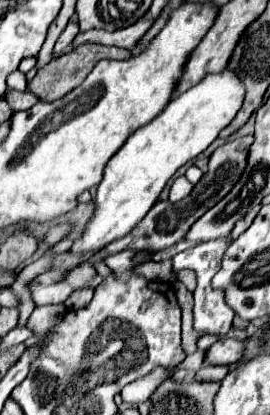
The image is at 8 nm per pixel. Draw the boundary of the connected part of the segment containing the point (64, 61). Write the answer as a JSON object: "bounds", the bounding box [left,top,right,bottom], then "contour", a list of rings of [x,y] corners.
{"bounds":[28,43,132,101],"contour":[[[84,43],[78,45],[74,49],[70,49],[68,53],[64,53],[62,57],[52,59],[46,67],[38,69],[36,77],[28,83],[28,89],[32,93],[36,93],[42,101],[54,101],[64,97],[68,91],[72,91],[76,85],[80,85],[84,81],[84,77],[92,71],[92,67],[100,61],[100,59],[128,59],[132,57],[132,51],[122,49],[122,47],[108,47],[108,45],[100,45],[100,43]]]}

